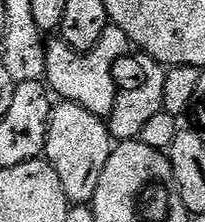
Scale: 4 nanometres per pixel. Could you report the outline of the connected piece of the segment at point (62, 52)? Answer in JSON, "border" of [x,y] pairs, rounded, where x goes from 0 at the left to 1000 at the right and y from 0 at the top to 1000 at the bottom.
{"border":[[[537,104],[502,171],[483,171],[483,189],[439,234],[371,234],[361,216],[327,207],[312,180],[259,176],[220,198],[215,351],[215,374],[249,401],[254,428],[302,455],[405,477],[405,495],[444,495],[444,514],[527,532],[571,437],[551,302],[639,216],[620,153],[600,153],[571,108]]]}

